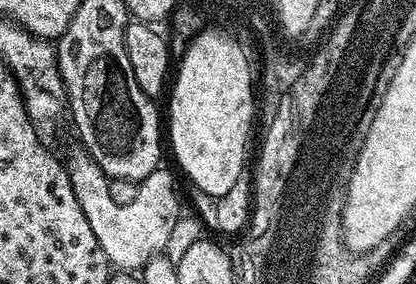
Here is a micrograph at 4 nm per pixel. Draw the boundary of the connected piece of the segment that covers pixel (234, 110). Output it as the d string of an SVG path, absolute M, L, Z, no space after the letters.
M205 33L205 35L198 34L195 37L193 43L186 49L186 54L177 62L176 73L178 69L178 78L173 78L172 81L172 92L169 94L170 97L170 129L168 125L168 145L174 148L174 157L178 160L180 168L186 172L186 177L191 186L200 188L201 191L206 191L208 195L214 198L220 198L224 195L228 195L228 190L231 189L232 183L236 183L236 179L240 179L240 175L247 168L248 161L240 153L238 153L238 145L244 144L246 141L246 123L242 121L244 115L246 115L246 89L250 89L246 76L244 76L244 69L242 60L231 54L228 43L224 39L216 39L214 33Z

